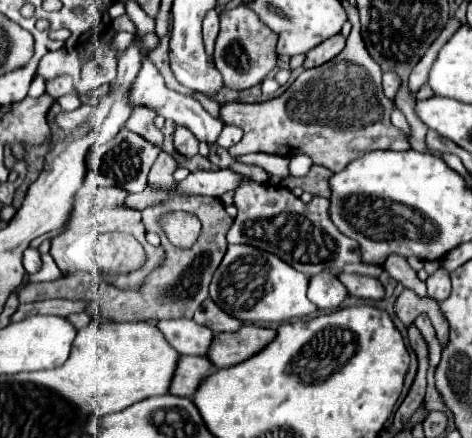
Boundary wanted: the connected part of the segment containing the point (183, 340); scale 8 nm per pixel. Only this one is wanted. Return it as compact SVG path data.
M178 318L178 320L160 320L156 328L162 330L166 340L178 350L178 354L206 356L206 350L214 338L214 332L206 326L198 326L194 320Z

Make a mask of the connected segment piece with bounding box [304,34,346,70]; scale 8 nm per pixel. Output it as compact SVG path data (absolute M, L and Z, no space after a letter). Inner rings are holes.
M336 34L328 40L324 40L322 44L318 44L316 48L312 48L308 54L306 54L306 60L304 60L304 68L316 68L328 60L332 60L334 56L338 56L338 52L344 48L346 44L346 38L342 34Z

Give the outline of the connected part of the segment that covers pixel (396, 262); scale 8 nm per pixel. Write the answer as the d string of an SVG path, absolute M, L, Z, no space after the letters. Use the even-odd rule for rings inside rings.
M390 256L388 260L386 260L386 272L394 278L394 280L398 280L404 288L408 288L408 290L412 290L412 292L416 292L420 298L426 298L428 294L426 294L426 282L422 282L418 276L416 276L416 272L408 266L408 262L406 262L406 258L402 258L402 256Z

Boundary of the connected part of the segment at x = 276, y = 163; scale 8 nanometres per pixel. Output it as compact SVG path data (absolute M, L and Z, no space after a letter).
M246 154L246 156L238 156L238 162L250 162L250 164L258 164L262 166L268 174L276 174L276 176L288 176L288 158L282 156L272 156L272 154Z

